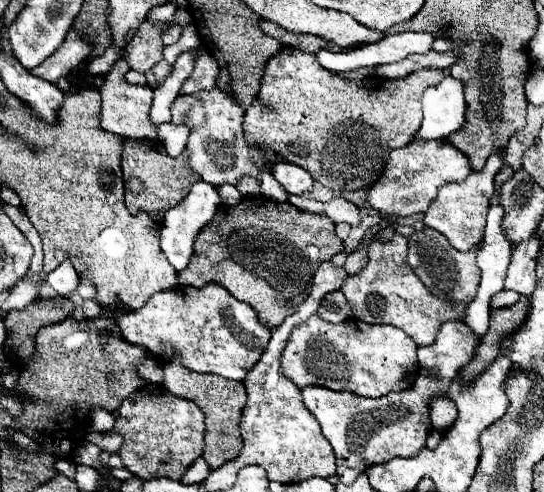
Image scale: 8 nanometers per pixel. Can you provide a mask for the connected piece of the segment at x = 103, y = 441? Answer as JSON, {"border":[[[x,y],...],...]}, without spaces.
{"border":[[[90,432],[88,434],[88,440],[98,444],[102,450],[110,452],[110,454],[116,454],[122,446],[122,436],[116,436],[116,434],[102,434],[102,432]]]}

